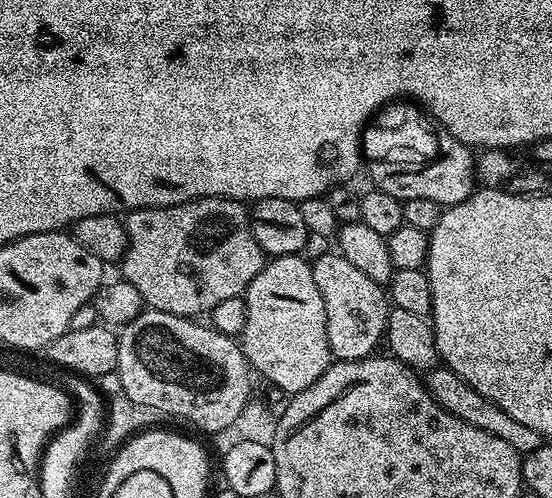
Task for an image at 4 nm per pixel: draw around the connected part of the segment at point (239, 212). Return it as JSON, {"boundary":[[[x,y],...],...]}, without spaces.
{"boundary":[[[203,196],[200,200],[181,202],[164,208],[137,208],[126,213],[127,253],[121,261],[122,279],[141,294],[148,309],[199,318],[209,314],[217,302],[225,298],[237,298],[246,293],[247,287],[261,274],[265,254],[257,246],[257,238],[251,233],[251,218],[246,203],[224,200],[221,196]]]}

